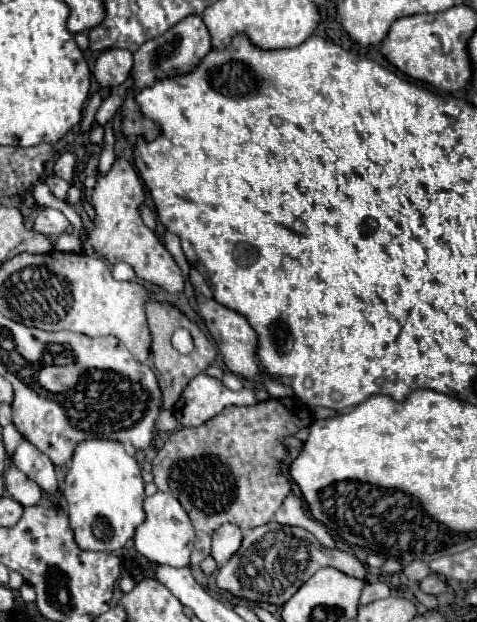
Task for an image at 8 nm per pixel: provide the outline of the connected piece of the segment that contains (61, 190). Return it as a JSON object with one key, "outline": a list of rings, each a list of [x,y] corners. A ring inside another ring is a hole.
{"outline":[[[51,174],[51,176],[43,178],[43,182],[49,186],[49,190],[53,192],[55,198],[59,198],[59,200],[67,200],[67,192],[69,192],[69,186],[71,186],[67,180],[63,180],[63,178]]]}

